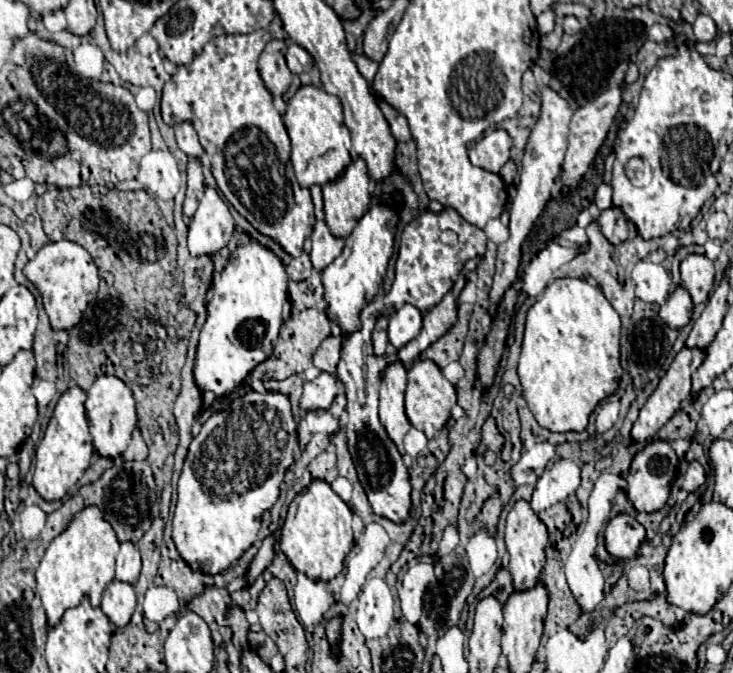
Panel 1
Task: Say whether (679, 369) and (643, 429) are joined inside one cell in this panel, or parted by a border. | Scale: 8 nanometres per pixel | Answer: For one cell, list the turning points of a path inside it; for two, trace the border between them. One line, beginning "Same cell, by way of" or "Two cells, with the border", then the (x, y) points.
Same cell, by way of (652, 422), (650, 430)

